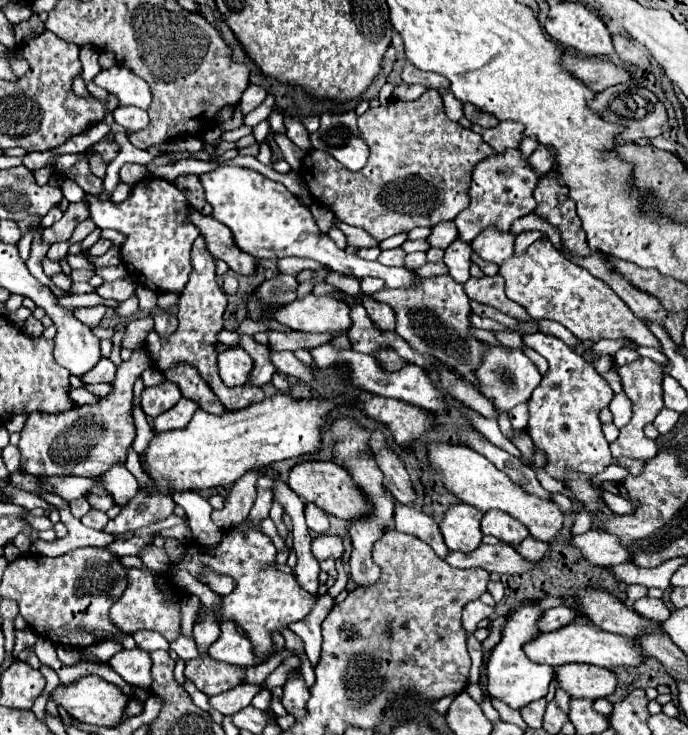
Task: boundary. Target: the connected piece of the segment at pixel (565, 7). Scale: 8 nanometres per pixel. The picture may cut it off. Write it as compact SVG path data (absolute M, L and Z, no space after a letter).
M557 2L545 22L547 34L585 56L613 54L613 42L603 20L581 2Z

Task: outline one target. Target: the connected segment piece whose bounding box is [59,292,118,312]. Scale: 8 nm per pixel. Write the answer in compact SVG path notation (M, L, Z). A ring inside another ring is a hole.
M96 292L75 294L71 296L59 297L59 304L72 310L75 308L82 307L93 307L98 304L103 304L107 307L112 308L115 312L118 306L118 302L112 299L104 299L100 297Z

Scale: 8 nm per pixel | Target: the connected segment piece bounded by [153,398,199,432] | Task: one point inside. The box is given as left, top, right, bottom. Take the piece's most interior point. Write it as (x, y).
(178, 417)

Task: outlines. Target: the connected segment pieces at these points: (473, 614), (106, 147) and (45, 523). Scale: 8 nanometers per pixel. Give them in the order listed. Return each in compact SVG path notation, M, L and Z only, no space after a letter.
M475 600L475 602L469 602L465 608L463 608L463 628L467 632L475 632L477 630L477 624L483 620L483 618L489 618L493 612L491 606L485 606L481 600Z
M107 138L99 140L93 148L87 150L87 154L99 154L107 164L117 156L117 152L119 152L119 144L113 140L107 140Z
M24 511L24 518L38 531L52 529L54 524L46 516L36 517L30 511Z

